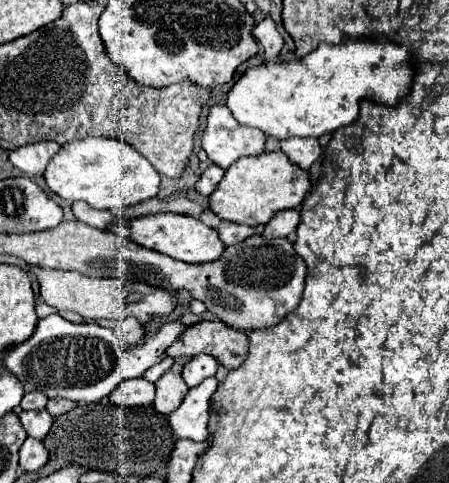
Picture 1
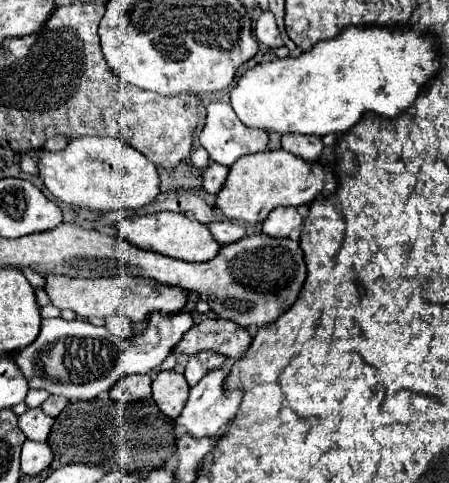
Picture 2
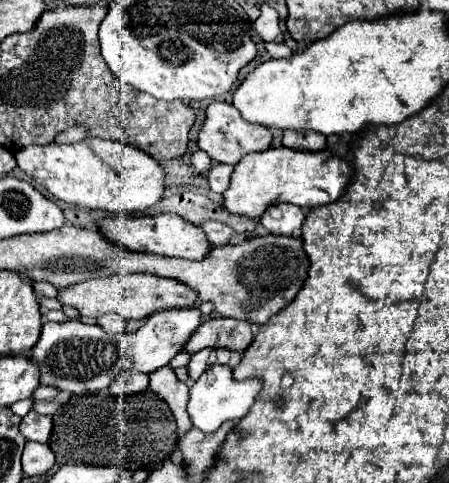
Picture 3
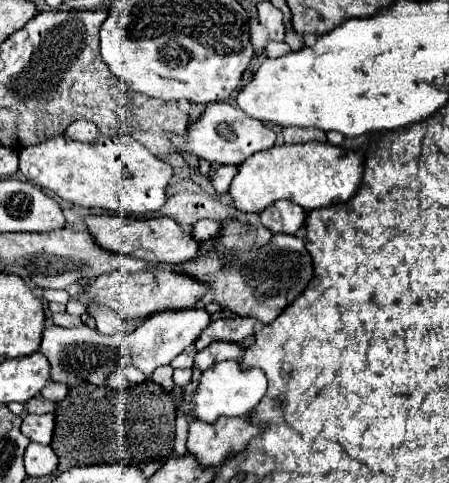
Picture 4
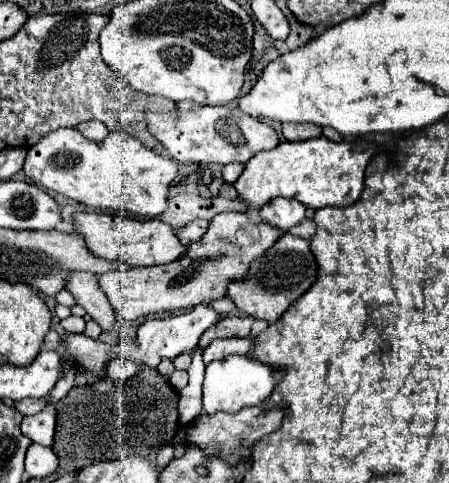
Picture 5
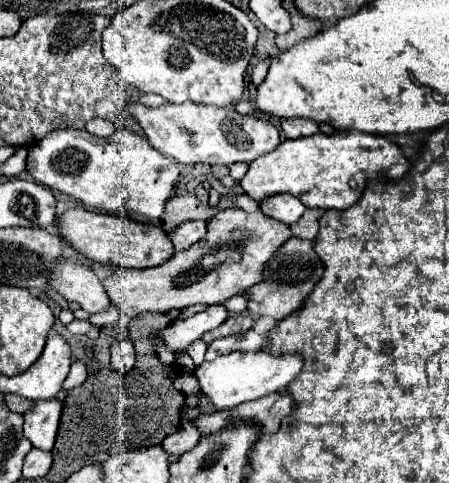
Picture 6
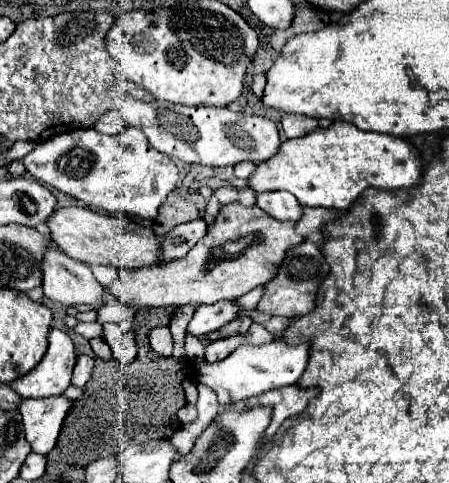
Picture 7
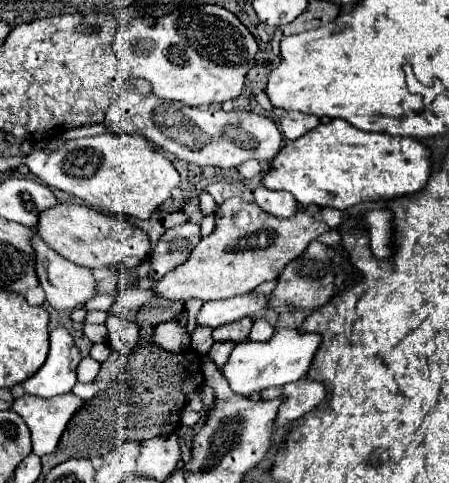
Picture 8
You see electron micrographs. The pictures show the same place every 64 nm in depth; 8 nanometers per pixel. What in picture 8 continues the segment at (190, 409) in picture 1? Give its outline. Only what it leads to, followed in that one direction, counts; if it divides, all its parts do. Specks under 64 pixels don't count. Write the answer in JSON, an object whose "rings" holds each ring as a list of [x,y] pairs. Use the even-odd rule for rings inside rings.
{"rings":[[[280,328],[268,342],[248,340],[244,344],[236,344],[228,362],[220,370],[228,378],[228,384],[236,394],[248,396],[270,386],[284,386],[288,382],[304,378],[320,344],[322,336],[316,332],[302,332],[298,328]]]}

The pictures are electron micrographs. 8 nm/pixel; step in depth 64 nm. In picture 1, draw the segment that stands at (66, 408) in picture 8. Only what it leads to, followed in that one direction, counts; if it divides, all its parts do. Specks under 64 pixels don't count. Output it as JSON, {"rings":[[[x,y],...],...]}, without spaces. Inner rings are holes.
{"rings":[[[28,410],[20,414],[20,422],[30,438],[44,440],[52,426],[52,416],[46,410]]]}

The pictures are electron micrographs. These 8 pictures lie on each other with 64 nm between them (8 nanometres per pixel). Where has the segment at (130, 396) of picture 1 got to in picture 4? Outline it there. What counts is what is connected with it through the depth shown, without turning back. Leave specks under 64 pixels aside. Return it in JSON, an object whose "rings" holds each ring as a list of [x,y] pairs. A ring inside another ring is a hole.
{"rings":[[[118,366],[110,378],[108,378],[108,386],[114,388],[114,390],[126,390],[134,384],[140,384],[144,382],[144,374],[138,370],[138,368],[132,368],[132,366]]]}

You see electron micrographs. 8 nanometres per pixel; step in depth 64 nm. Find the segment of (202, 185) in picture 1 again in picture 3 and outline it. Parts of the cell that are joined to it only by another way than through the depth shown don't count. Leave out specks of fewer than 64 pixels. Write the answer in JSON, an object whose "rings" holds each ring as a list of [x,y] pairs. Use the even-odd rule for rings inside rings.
{"rings":[[[216,164],[214,168],[210,168],[210,172],[208,172],[208,184],[210,184],[212,192],[216,192],[216,194],[226,192],[228,186],[230,186],[232,172],[234,172],[234,168],[228,166],[228,164]]]}

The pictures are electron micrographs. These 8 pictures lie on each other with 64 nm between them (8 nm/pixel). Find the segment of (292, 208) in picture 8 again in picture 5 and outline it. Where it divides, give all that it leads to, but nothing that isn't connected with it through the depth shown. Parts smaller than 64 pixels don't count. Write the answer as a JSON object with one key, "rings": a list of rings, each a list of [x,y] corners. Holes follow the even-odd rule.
{"rings":[[[276,198],[276,200],[270,200],[268,204],[264,204],[264,208],[260,208],[260,218],[266,220],[268,224],[280,228],[282,232],[288,232],[292,226],[296,226],[304,220],[304,212],[306,212],[306,208],[298,200]]]}

